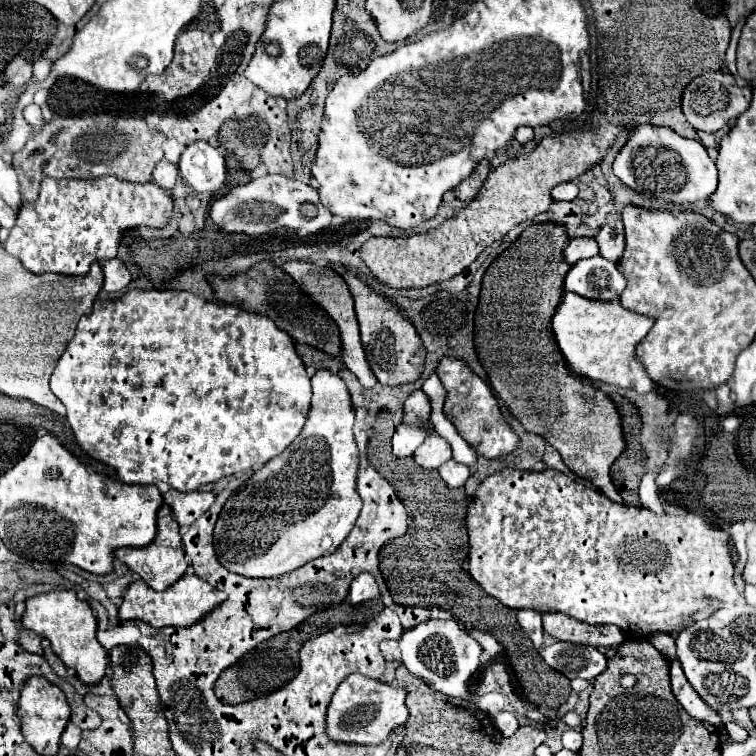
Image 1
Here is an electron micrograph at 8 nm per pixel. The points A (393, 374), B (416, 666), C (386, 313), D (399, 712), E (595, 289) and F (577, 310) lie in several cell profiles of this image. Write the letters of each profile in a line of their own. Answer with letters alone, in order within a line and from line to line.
A C
B
D
E
F

